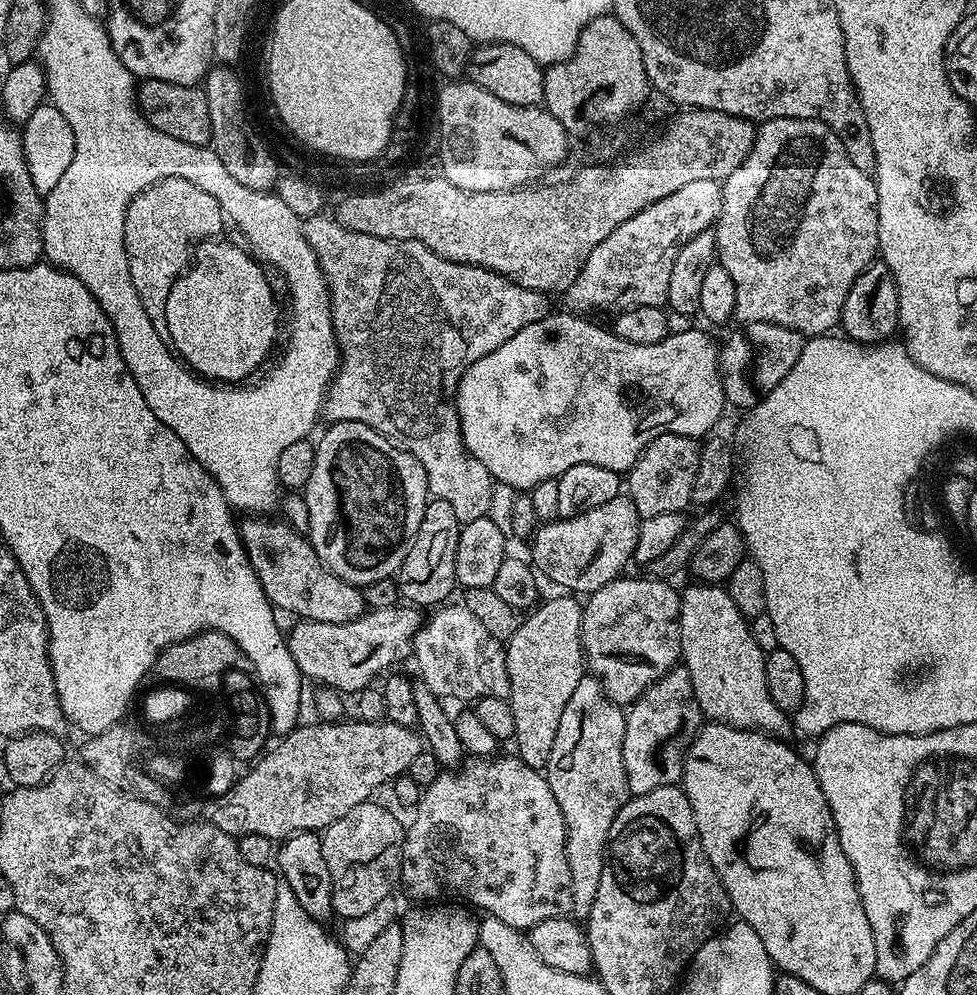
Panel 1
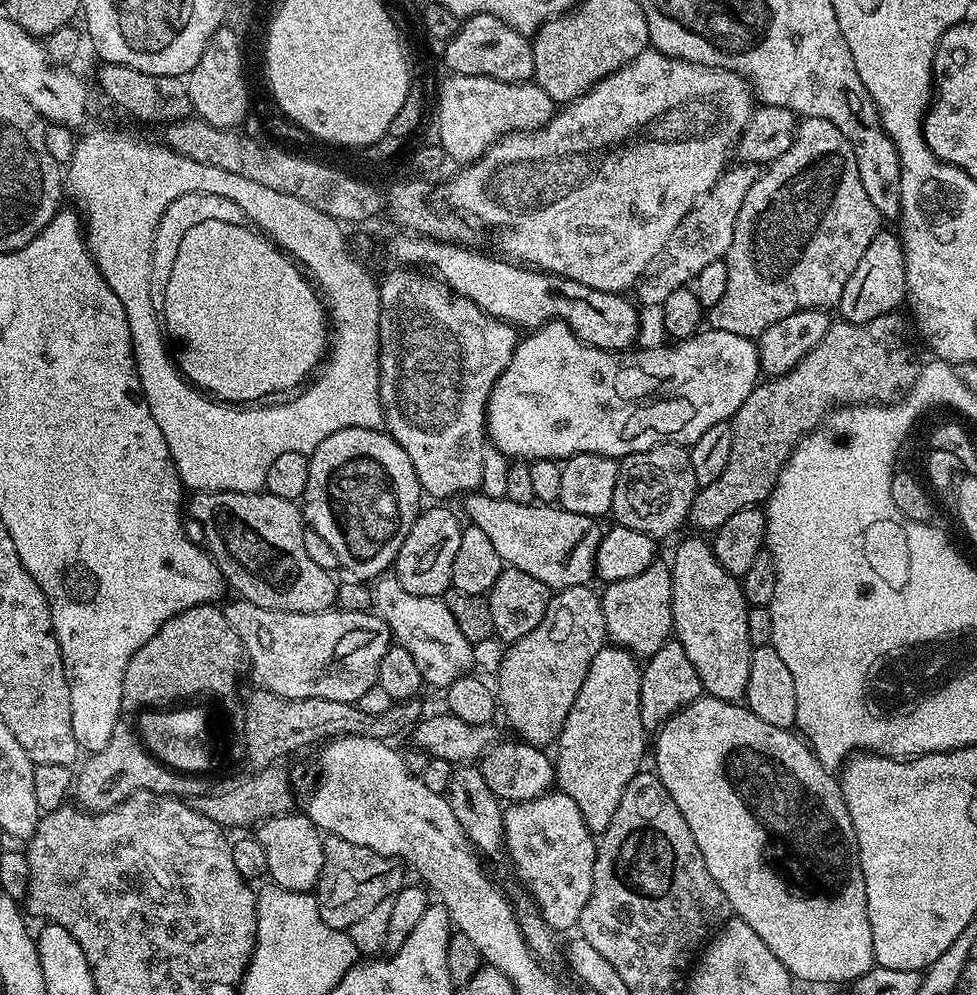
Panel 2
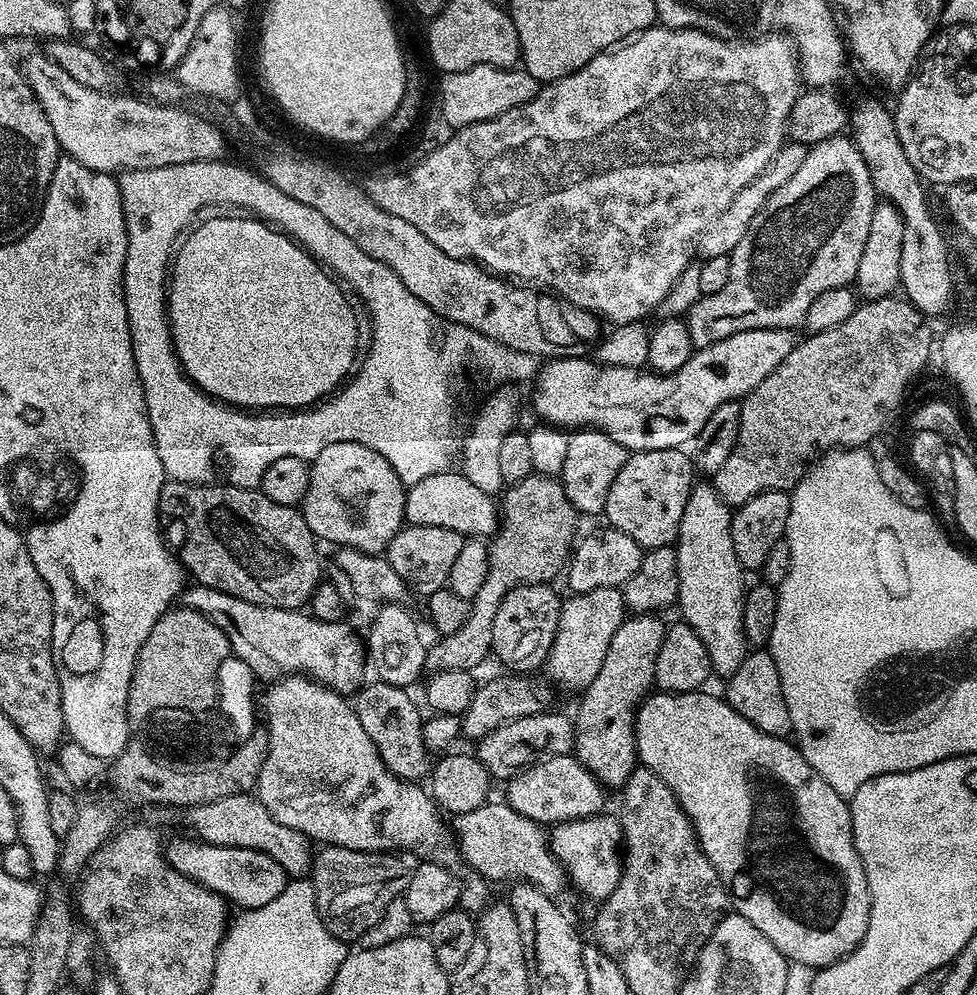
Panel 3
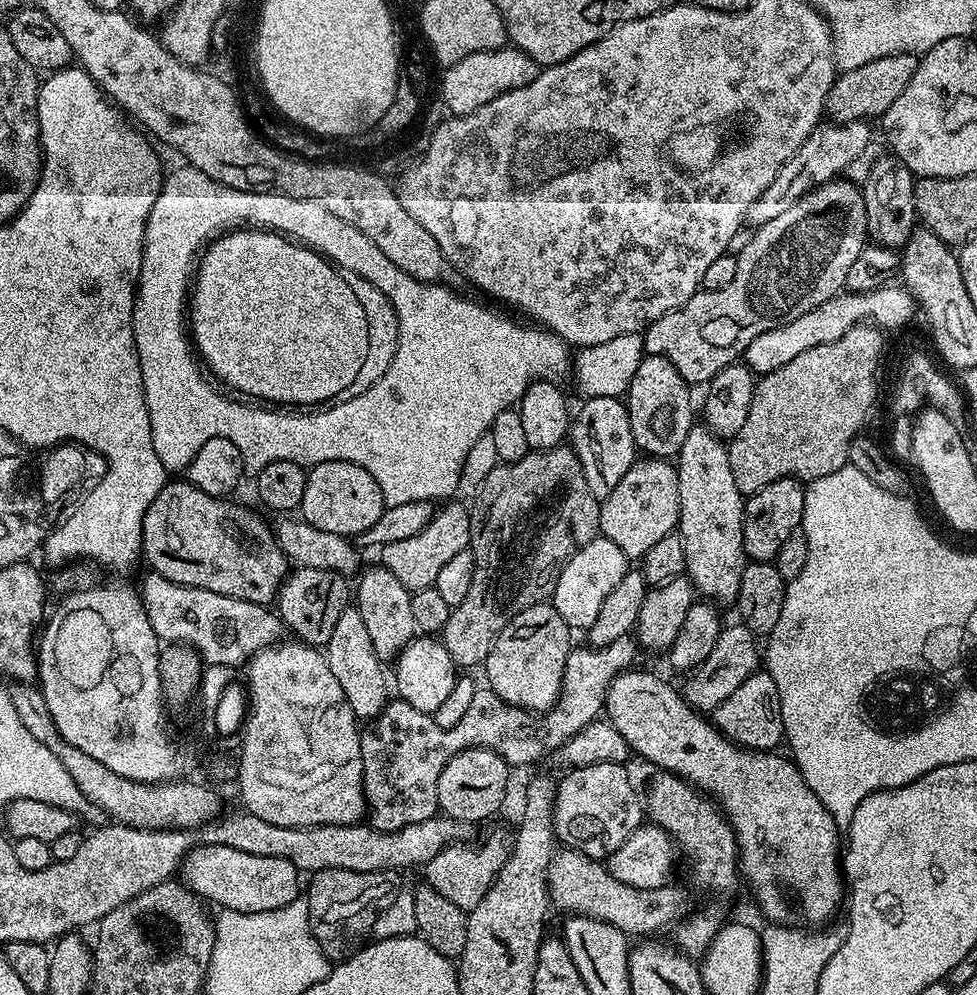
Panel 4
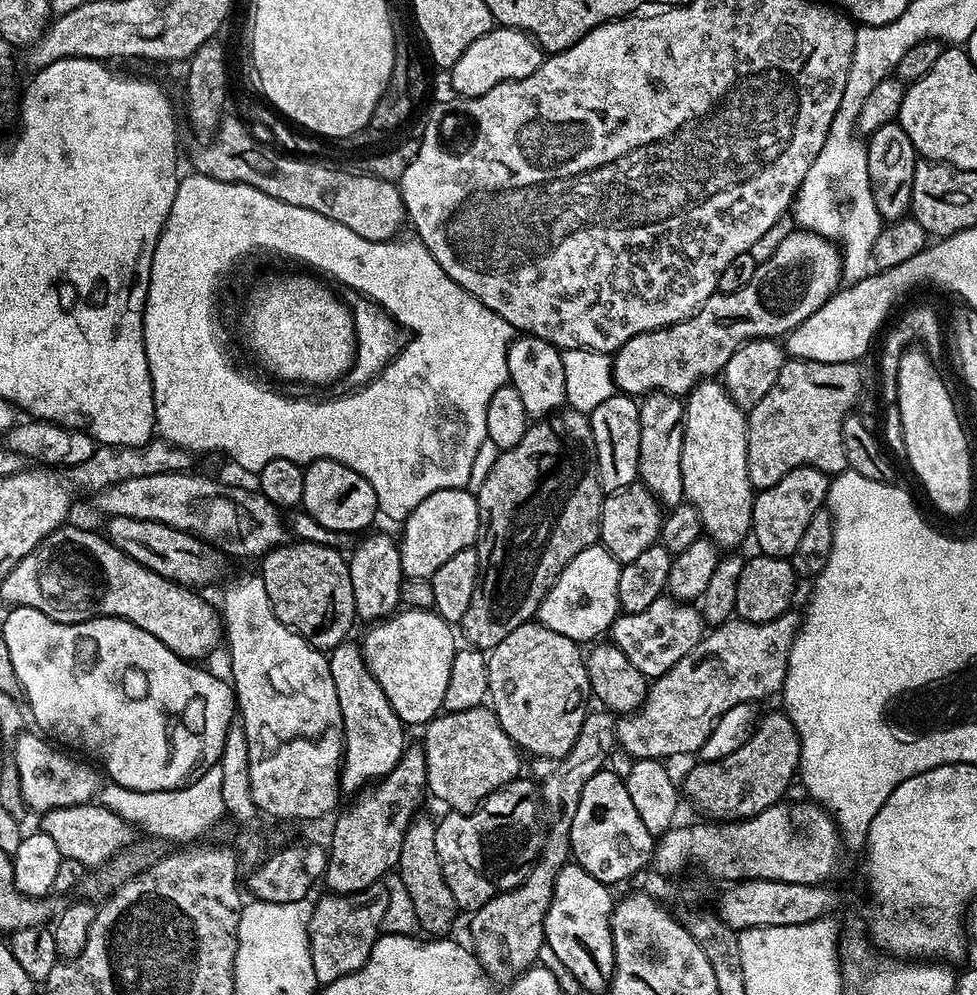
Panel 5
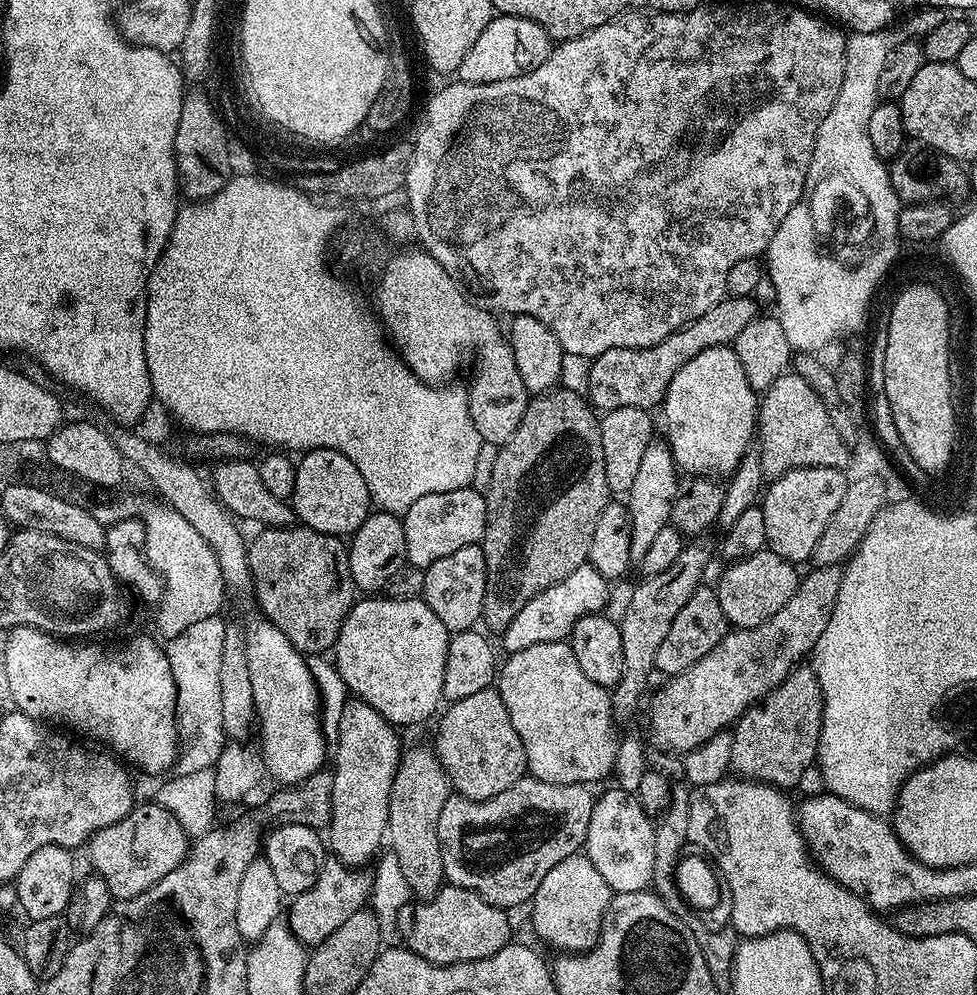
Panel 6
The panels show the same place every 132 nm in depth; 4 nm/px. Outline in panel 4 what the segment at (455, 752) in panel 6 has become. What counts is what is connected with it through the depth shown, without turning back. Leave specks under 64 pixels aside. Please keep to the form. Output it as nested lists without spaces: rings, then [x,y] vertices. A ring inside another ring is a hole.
[[[467,748],[454,754],[454,758],[446,762],[442,778],[438,778],[439,811],[448,819],[469,826],[475,826],[479,820],[490,819],[504,804],[504,795],[508,792],[508,772],[510,765],[493,748]]]

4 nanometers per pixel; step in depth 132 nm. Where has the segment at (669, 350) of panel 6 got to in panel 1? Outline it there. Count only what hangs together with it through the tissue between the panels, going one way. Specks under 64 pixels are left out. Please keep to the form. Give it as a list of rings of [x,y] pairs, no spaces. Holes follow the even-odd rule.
[[[774,118],[763,121],[757,127],[756,141],[742,166],[734,170],[722,181],[722,210],[714,225],[716,233],[716,250],[718,262],[730,274],[734,282],[736,295],[735,319],[741,325],[754,322],[770,322],[778,326],[786,326],[799,332],[805,338],[823,336],[831,333],[839,325],[842,306],[846,302],[846,294],[850,294],[850,286],[877,259],[880,251],[878,242],[878,190],[876,181],[869,173],[858,170],[854,162],[850,162],[850,154],[846,154],[846,146],[822,122],[817,120],[795,120],[794,118]]]

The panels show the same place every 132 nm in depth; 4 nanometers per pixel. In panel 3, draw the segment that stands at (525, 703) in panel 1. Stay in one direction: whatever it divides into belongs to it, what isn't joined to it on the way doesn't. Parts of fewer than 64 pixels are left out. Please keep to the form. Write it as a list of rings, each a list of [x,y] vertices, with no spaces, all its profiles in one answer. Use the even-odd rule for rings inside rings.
[[[595,588],[569,597],[569,600],[567,597],[560,605],[558,630],[554,634],[554,642],[548,651],[543,671],[548,672],[547,679],[553,685],[556,683],[568,692],[580,694],[590,686],[590,682],[594,682],[598,670],[602,670],[602,661],[606,659],[610,638],[614,638],[618,626],[622,626],[626,609],[624,593],[620,588]]]

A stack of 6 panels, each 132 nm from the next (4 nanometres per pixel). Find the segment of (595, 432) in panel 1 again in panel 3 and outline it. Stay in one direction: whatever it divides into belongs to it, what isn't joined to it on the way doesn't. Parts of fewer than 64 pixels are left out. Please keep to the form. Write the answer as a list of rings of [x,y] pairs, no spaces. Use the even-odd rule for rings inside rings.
[[[755,328],[754,330],[742,330],[742,334],[730,334],[730,338],[722,338],[722,342],[714,342],[705,348],[697,348],[692,353],[692,357],[686,362],[686,366],[682,366],[673,372],[657,374],[651,370],[644,368],[627,368],[626,366],[614,366],[613,364],[599,364],[593,359],[583,360],[580,354],[572,356],[561,356],[552,358],[547,361],[548,364],[539,369],[538,375],[535,377],[536,384],[536,412],[540,415],[539,419],[546,424],[554,424],[557,428],[565,430],[579,430],[582,428],[597,428],[599,432],[606,433],[610,438],[614,438],[614,442],[618,442],[629,453],[645,452],[646,450],[662,450],[663,448],[678,448],[687,445],[696,439],[696,435],[702,430],[702,426],[706,426],[706,418],[710,418],[710,414],[714,414],[714,410],[718,410],[718,406],[722,406],[726,402],[741,401],[747,396],[750,390],[754,390],[754,386],[758,386],[758,382],[762,382],[762,378],[766,378],[766,374],[770,374],[782,362],[782,358],[786,358],[786,354],[790,354],[790,350],[798,343],[797,333],[792,330],[783,328]]]

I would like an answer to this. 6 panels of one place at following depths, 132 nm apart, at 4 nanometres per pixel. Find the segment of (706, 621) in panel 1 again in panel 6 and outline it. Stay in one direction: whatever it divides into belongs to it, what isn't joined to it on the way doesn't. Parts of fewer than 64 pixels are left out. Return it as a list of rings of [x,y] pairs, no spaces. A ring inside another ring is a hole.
[[[725,346],[702,350],[702,354],[694,354],[678,374],[674,374],[674,382],[664,395],[662,413],[664,412],[664,432],[666,443],[672,452],[677,469],[688,471],[692,476],[709,478],[731,477],[745,452],[749,451],[754,433],[758,428],[758,393],[746,382],[746,374],[742,374],[742,362],[738,362],[735,347]]]

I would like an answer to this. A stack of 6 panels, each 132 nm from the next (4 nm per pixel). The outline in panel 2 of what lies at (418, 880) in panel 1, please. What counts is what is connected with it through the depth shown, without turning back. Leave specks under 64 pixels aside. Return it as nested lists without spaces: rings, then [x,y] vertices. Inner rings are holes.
[[[549,790],[533,800],[518,800],[504,808],[504,843],[506,856],[512,859],[520,884],[525,888],[532,903],[538,906],[542,918],[553,930],[575,929],[580,923],[580,915],[590,902],[594,882],[594,858],[596,857],[597,837],[586,826],[578,802],[565,792]]]

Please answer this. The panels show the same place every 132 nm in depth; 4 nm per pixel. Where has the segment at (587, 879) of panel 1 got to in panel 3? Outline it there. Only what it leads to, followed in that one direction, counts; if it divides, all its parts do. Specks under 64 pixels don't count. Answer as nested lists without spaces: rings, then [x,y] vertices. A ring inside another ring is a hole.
[[[632,614],[618,626],[602,670],[579,697],[580,705],[574,711],[576,747],[574,755],[586,770],[594,774],[605,789],[623,789],[630,774],[638,766],[636,755],[636,709],[641,700],[654,688],[654,666],[666,627],[656,614]]]

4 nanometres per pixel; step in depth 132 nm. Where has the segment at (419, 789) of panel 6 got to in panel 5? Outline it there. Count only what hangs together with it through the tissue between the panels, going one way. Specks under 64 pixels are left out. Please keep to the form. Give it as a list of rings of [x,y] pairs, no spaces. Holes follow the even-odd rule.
[[[417,818],[412,821],[402,838],[402,854],[398,865],[398,875],[414,901],[414,911],[418,914],[418,922],[425,933],[440,938],[452,928],[458,909],[454,902],[454,894],[450,894],[450,886],[446,886],[446,878],[442,874],[442,862],[438,862],[438,850],[434,846],[434,834],[437,821]]]

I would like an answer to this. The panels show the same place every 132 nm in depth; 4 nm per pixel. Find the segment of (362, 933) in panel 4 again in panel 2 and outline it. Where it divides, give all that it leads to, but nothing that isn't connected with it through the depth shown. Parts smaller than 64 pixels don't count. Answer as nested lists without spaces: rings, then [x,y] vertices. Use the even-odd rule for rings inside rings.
[[[325,835],[324,865],[314,889],[316,901],[320,904],[322,922],[341,930],[354,926],[354,922],[374,910],[378,902],[395,896],[405,887],[403,870],[391,856],[383,856],[366,846],[354,846],[354,842],[346,842],[346,838],[341,836]]]

